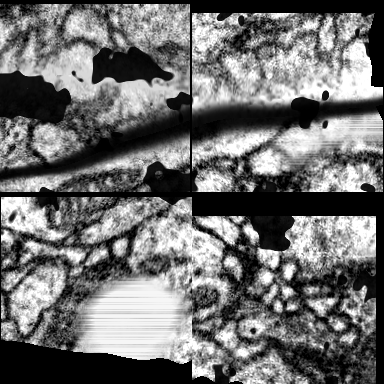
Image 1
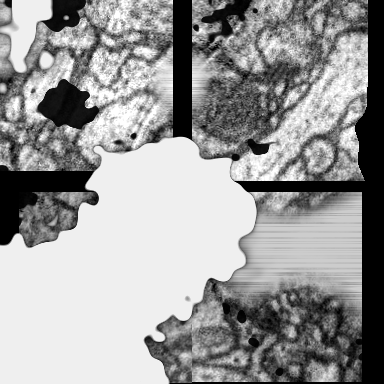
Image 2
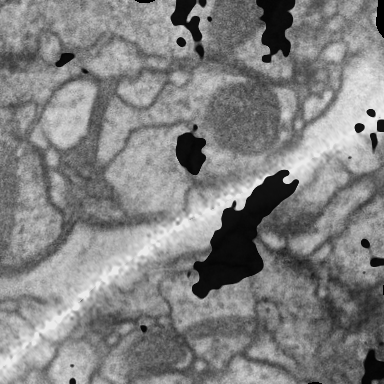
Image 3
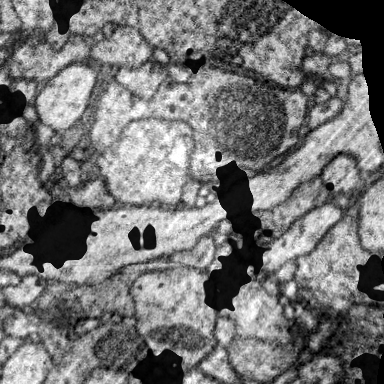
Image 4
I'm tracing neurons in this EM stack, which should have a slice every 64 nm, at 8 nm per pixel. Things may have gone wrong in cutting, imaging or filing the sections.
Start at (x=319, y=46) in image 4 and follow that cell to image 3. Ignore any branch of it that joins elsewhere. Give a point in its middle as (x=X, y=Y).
(x=314, y=19)

